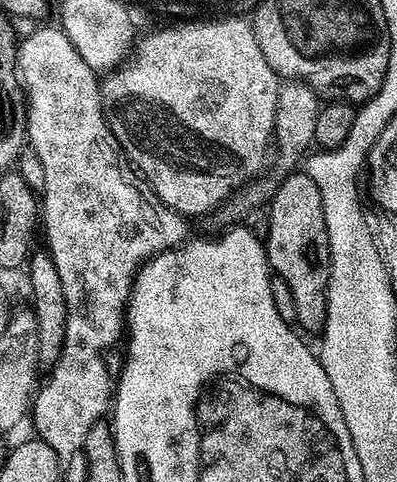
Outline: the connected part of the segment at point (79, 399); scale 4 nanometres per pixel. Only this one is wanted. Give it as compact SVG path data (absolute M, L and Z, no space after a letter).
M52 25L52 27L39 27L36 31L31 31L27 36L22 36L21 42L17 47L17 74L19 76L19 82L21 84L21 90L25 96L25 118L27 120L27 133L26 138L29 140L29 147L32 147L35 150L35 155L39 158L39 167L43 170L43 191L41 187L41 231L47 234L47 243L45 243L46 248L51 252L51 256L53 257L53 263L57 265L57 273L61 276L61 289L65 289L65 305L67 306L67 324L65 325L65 345L61 349L61 353L57 357L57 361L55 363L50 364L49 371L51 371L51 376L48 377L47 380L40 382L38 384L37 390L33 396L33 402L30 404L30 417L32 421L35 423L36 433L38 438L41 438L45 441L45 445L49 445L49 449L53 449L53 453L57 453L57 457L60 461L67 461L67 459L71 459L74 455L78 456L80 452L83 450L83 446L85 445L85 437L89 437L89 429L93 429L93 425L97 422L100 422L108 414L109 408L113 403L113 381L109 377L109 373L105 369L105 361L103 360L103 355L106 353L110 347L116 346L120 340L124 338L125 335L125 312L127 309L127 303L131 299L131 287L135 283L135 274L139 272L139 268L143 266L147 260L153 258L155 255L159 255L162 251L167 251L170 247L177 247L181 243L188 242L189 234L187 235L187 223L188 220L184 218L184 216L179 215L173 209L169 209L162 201L153 194L151 191L150 185L145 182L140 176L137 174L134 167L131 166L128 158L124 155L122 149L119 147L119 142L117 141L117 137L113 137L113 133L109 129L109 125L107 124L107 119L103 116L103 106L101 105L101 93L99 92L99 84L100 80L97 78L97 73L93 69L89 69L89 65L85 65L85 61L81 58L81 53L77 53L77 49L73 49L73 41L69 41L69 37L66 33L61 30L58 26Z

